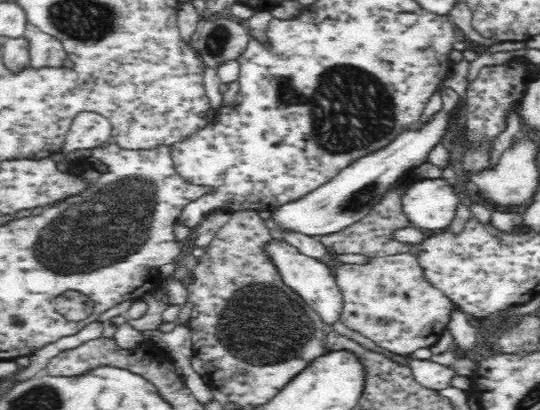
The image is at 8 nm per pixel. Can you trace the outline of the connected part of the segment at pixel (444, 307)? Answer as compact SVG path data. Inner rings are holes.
M412 251L370 258L368 265L342 263L334 271L334 279L343 295L340 321L392 353L410 355L415 349L430 348L446 329L453 312L451 299L426 280Z

